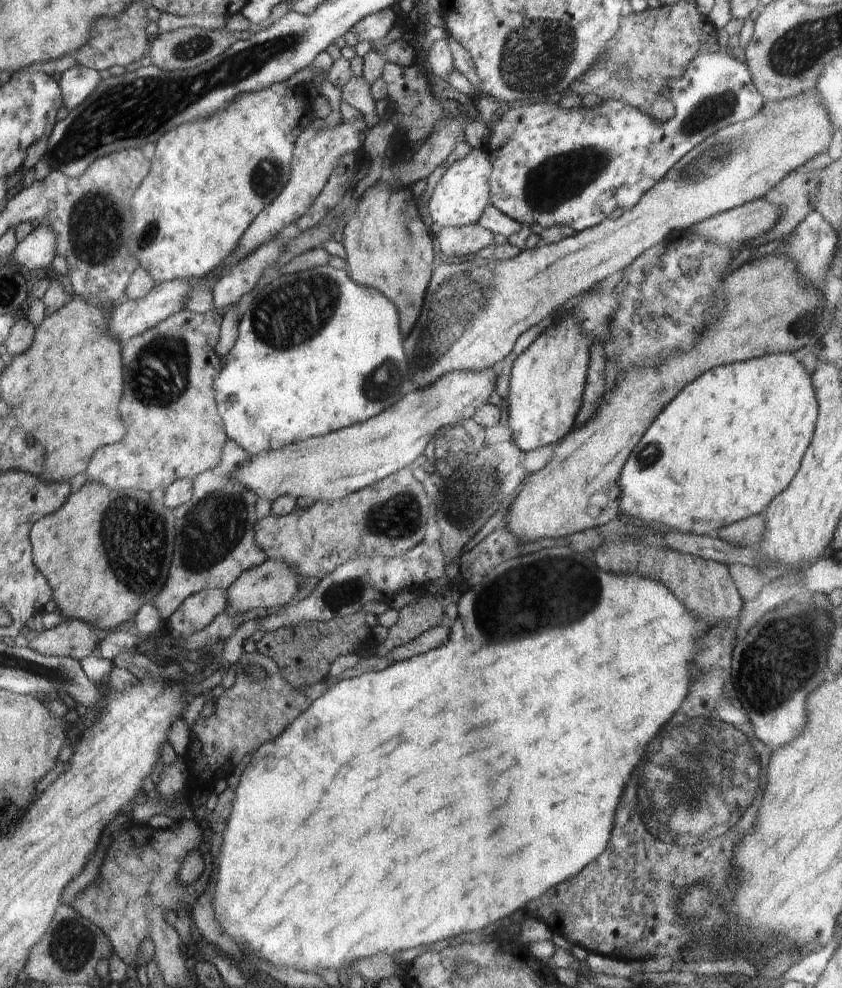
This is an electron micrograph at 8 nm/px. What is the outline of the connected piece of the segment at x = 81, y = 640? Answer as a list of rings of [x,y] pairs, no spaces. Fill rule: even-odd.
[[[64,617],[56,627],[31,635],[27,646],[45,655],[81,661],[96,648],[102,635],[83,620]]]

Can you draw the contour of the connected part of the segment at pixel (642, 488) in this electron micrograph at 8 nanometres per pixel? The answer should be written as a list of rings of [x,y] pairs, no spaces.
[[[791,352],[767,354],[707,370],[688,386],[685,386],[670,401],[670,404],[667,404],[626,459],[619,478],[621,488],[621,495],[619,496],[620,515],[629,520],[635,520],[639,525],[645,522],[661,523],[662,526],[674,526],[674,528],[680,528],[684,532],[708,534],[712,530],[720,530],[726,524],[729,525],[760,514],[762,508],[768,508],[770,500],[776,494],[780,494],[790,484],[794,474],[798,472],[802,457],[812,440],[818,413],[819,404],[817,403],[811,375]]]

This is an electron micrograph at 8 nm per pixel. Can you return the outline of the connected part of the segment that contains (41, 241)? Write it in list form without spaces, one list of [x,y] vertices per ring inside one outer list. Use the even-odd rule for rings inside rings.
[[[35,226],[34,230],[16,245],[9,260],[18,264],[20,269],[50,269],[56,255],[56,243],[57,236],[50,227]]]

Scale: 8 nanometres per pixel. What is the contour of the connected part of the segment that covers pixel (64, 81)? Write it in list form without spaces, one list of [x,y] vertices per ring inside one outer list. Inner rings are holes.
[[[82,64],[74,65],[63,72],[60,78],[60,86],[66,108],[72,110],[82,104],[101,80],[96,69],[85,67]]]

